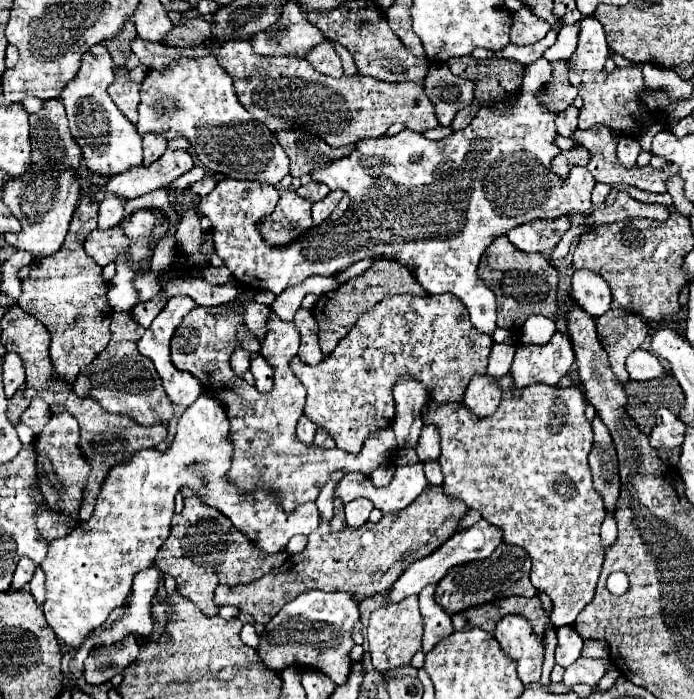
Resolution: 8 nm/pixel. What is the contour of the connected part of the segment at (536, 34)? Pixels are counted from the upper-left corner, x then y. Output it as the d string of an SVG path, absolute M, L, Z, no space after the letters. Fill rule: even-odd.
M520 8L514 14L512 20L512 32L510 32L510 42L518 46L534 44L536 40L542 40L550 30L550 24L538 16L534 16L528 8Z

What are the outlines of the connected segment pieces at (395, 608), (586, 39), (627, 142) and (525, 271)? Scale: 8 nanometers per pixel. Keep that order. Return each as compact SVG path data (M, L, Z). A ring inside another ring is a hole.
M408 596L400 604L390 604L378 608L370 614L368 622L368 644L374 668L384 674L396 666L410 664L412 656L422 648L422 634L424 634L424 618L418 608L418 596Z
M594 16L580 20L578 48L568 60L574 72L602 72L608 56L608 44L602 24Z
M632 136L620 138L620 140L618 140L618 150L616 150L616 160L618 160L618 164L624 166L624 168L634 168L640 150L642 150L642 148L640 148L638 140L632 140Z
M498 236L482 254L478 266L480 280L496 294L496 312L498 312L498 328L516 330L522 328L528 316L542 314L548 318L556 318L558 312L558 272L548 264L548 260L540 254L526 254L518 248L512 248L506 236Z

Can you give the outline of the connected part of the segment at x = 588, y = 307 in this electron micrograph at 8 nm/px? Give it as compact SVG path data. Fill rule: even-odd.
M576 270L572 276L572 298L586 310L592 318L608 312L612 306L612 296L608 284L590 270Z

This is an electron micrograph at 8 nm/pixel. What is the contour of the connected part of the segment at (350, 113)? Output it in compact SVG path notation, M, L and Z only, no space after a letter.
M228 42L222 44L216 52L218 64L232 76L234 90L238 94L238 100L242 106L258 118L262 124L270 128L270 132L282 132L282 130L306 130L308 134L318 136L326 144L338 148L346 144L354 144L362 138L378 138L384 136L386 130L400 122L412 132L426 132L430 128L438 126L438 118L434 114L434 104L424 94L424 82L380 82L370 76L354 74L354 76L324 76L312 68L308 60L292 60L292 58L266 58L256 56L252 52L250 42Z

